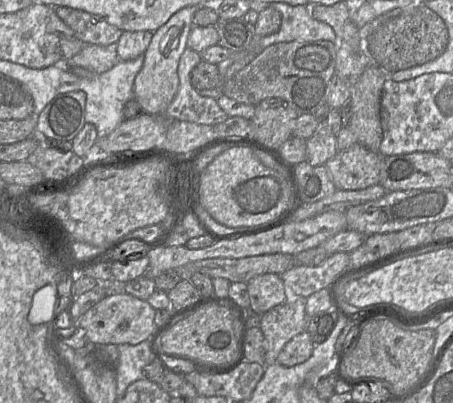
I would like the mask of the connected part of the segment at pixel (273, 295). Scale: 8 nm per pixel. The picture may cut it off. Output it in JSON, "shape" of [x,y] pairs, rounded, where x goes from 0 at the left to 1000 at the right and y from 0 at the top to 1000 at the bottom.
{"shape":[[[589,677],[545,700],[552,762],[570,782],[634,744],[629,712],[618,682]]]}

